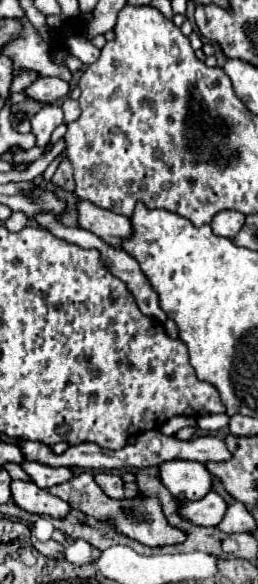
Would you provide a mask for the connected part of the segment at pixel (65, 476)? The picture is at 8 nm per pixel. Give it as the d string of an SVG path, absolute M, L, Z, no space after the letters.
M26 461L22 463L24 471L28 471L28 475L32 475L32 481L40 487L40 489L50 489L52 485L60 485L60 483L66 483L74 477L72 469L70 467L48 467L48 465L42 465L42 463L36 463L36 461Z

